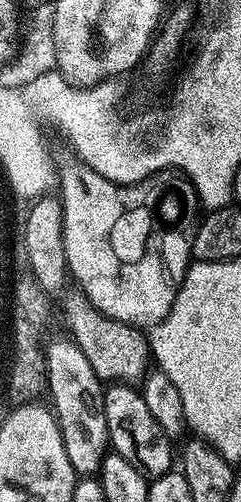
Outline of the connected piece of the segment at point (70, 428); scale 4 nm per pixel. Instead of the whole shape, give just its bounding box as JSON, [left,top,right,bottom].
[46,338,110,476]

